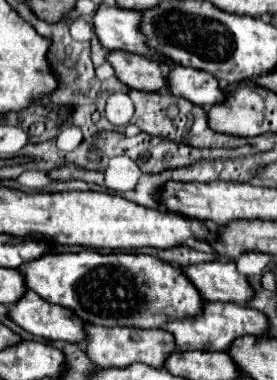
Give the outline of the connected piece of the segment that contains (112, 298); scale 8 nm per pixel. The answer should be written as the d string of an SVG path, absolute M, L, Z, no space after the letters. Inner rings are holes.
M82 250L82 252L62 252L62 254L44 254L36 262L24 262L20 266L20 274L24 276L26 288L34 290L40 298L60 304L64 308L72 308L76 316L100 326L134 326L134 328L160 328L168 320L192 318L202 312L200 294L194 286L180 274L178 268L172 268L166 262L160 262L148 254L130 254L130 252L112 252L100 254L98 250Z

